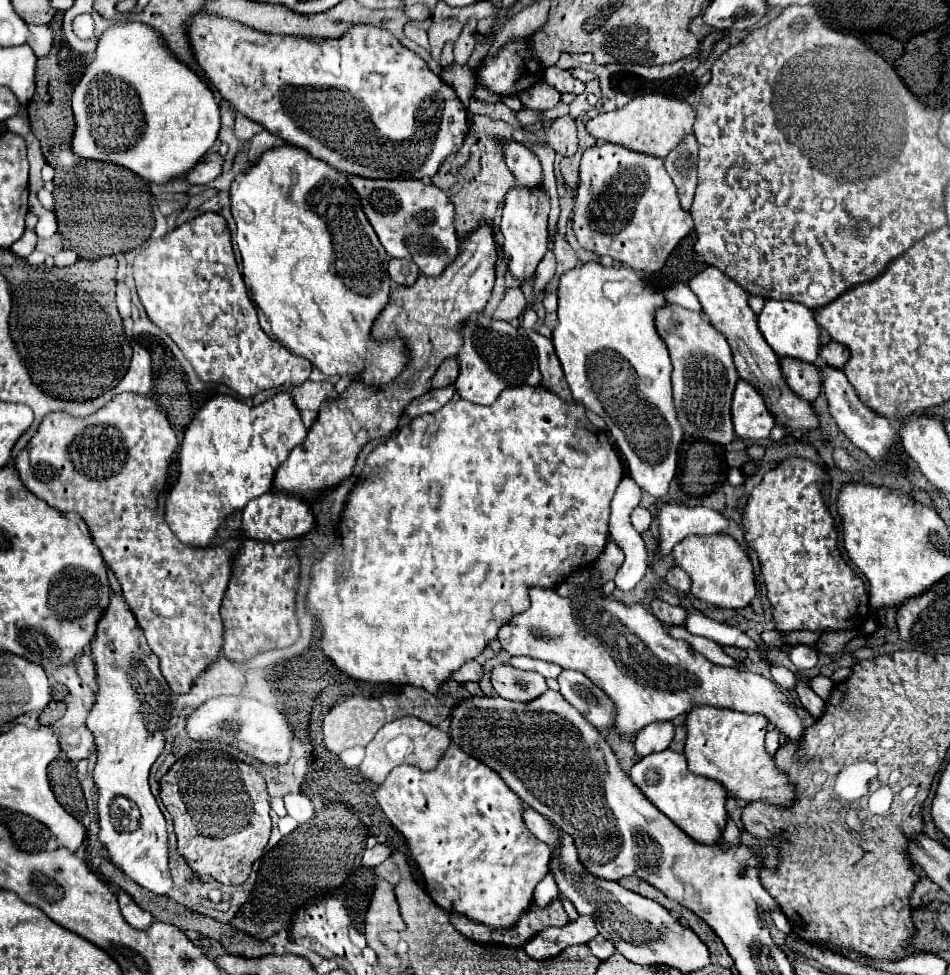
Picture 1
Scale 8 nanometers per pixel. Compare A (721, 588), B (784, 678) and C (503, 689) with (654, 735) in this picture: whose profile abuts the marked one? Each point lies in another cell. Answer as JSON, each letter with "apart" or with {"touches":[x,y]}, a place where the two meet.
{"A":"apart","B":"apart","C":"apart"}

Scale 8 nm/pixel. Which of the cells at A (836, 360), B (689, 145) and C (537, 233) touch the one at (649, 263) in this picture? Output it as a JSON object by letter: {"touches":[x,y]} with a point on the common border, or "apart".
{"A":"apart","B":{"touches":[675,187]},"C":"apart"}

